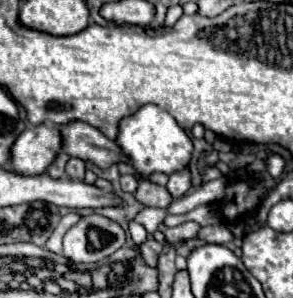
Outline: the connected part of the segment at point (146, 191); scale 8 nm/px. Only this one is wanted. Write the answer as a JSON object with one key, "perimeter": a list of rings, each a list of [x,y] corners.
{"perimeter":[[[119,165],[119,167],[121,167],[121,173],[133,173],[133,175],[139,177],[139,187],[137,187],[137,191],[135,191],[135,199],[137,199],[139,203],[143,203],[145,207],[161,207],[161,209],[165,209],[165,207],[169,207],[169,205],[173,203],[173,197],[171,197],[171,193],[167,191],[167,187],[161,187],[161,185],[151,183],[149,179],[141,177],[139,173],[135,173],[135,171],[133,171],[131,167],[127,167],[127,165]]]}

